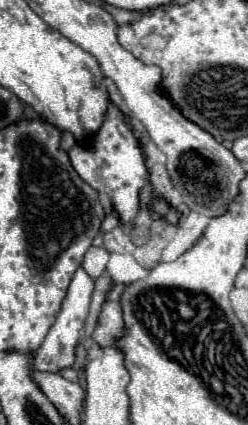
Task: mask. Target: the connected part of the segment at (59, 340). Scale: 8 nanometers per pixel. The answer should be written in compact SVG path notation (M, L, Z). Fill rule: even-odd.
M78 268L72 276L72 282L68 286L66 298L62 300L62 308L56 316L54 326L50 328L46 340L38 350L32 352L32 364L36 370L48 370L48 372L58 372L60 368L70 368L74 362L74 346L78 344L80 338L80 328L88 316L88 306L90 306L90 296L94 290L94 280L84 272L84 268Z

